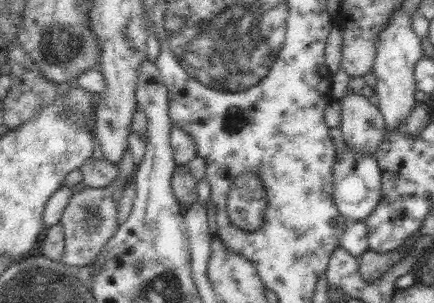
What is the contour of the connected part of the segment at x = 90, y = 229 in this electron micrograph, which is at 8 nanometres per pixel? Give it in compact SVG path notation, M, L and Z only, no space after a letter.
M127 149L119 163L119 179L113 181L111 185L104 188L84 187L82 190L75 192L64 207L65 211L60 219L63 225L64 234L64 254L61 261L74 267L76 270L92 265L101 249L109 242L109 239L115 235L118 228L118 202L113 199L113 192L121 189L129 183L137 172L138 165L131 156L131 151Z

